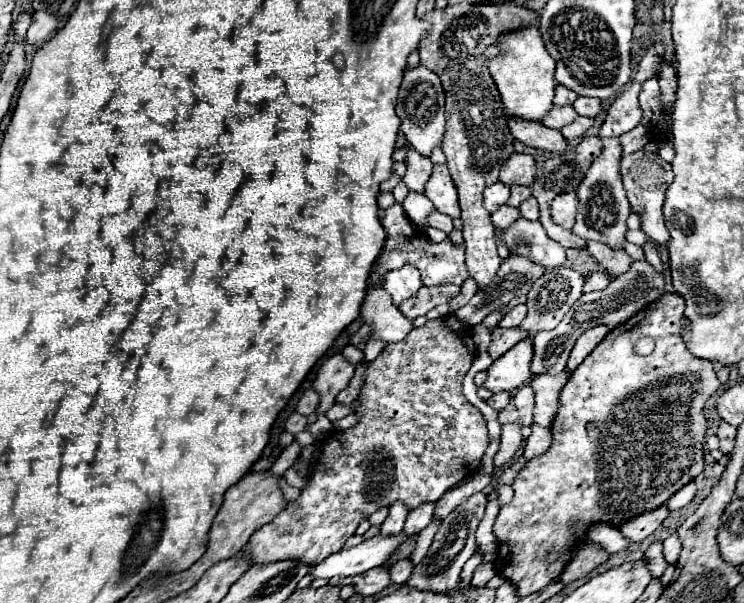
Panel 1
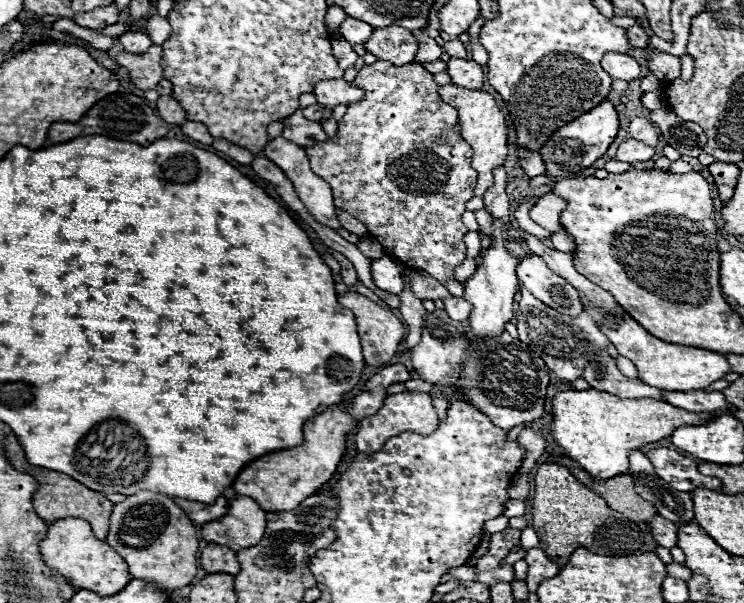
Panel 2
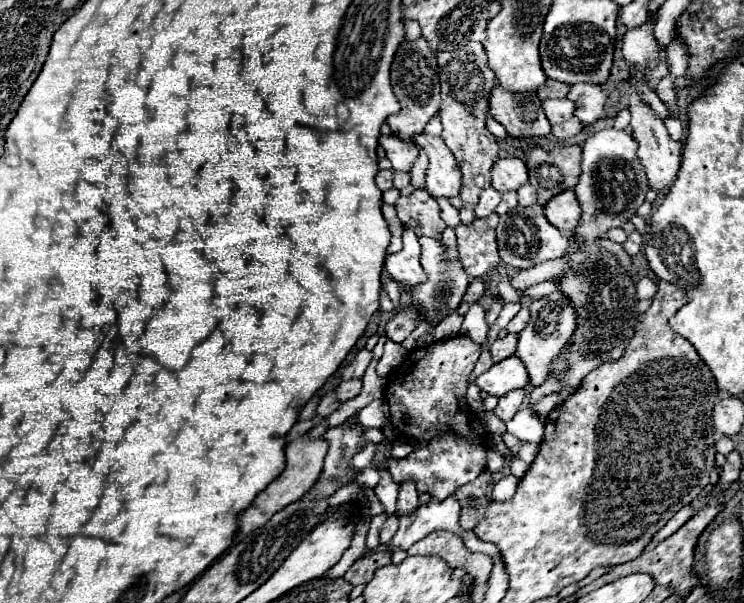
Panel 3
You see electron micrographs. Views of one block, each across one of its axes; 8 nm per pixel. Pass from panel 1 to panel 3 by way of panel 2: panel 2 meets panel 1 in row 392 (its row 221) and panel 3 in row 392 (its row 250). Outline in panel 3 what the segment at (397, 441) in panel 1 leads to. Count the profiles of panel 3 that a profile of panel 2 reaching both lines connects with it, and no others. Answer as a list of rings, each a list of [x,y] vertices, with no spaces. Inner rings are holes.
[[[454,336],[448,340],[434,342],[426,348],[418,348],[404,364],[398,368],[396,374],[388,376],[386,384],[386,400],[390,404],[390,420],[396,424],[400,432],[404,432],[408,438],[416,440],[416,452],[402,460],[390,460],[388,472],[392,478],[402,484],[404,480],[412,478],[420,492],[430,492],[432,498],[444,500],[452,496],[462,484],[472,482],[484,468],[486,468],[486,436],[480,436],[472,424],[470,424],[470,408],[466,404],[466,380],[470,372],[474,370],[478,358],[480,358],[480,344],[476,344],[468,336]]]

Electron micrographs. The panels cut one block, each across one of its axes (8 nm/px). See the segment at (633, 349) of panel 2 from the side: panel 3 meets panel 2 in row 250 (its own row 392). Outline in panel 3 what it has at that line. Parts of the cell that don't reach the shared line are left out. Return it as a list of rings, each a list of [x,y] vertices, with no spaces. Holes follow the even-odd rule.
[[[598,240],[580,242],[578,250],[570,254],[570,262],[572,262],[570,270],[560,276],[558,290],[572,302],[572,308],[576,310],[576,330],[572,336],[570,354],[566,356],[566,372],[554,376],[552,380],[546,380],[530,394],[529,409],[540,419],[543,417],[533,409],[540,398],[554,392],[558,394],[564,388],[576,388],[580,386],[584,376],[592,372],[596,366],[624,356],[624,350],[632,340],[634,328],[640,318],[640,314],[634,312],[638,300],[632,298],[632,294],[636,294],[636,282],[618,264],[618,260],[598,244]]]

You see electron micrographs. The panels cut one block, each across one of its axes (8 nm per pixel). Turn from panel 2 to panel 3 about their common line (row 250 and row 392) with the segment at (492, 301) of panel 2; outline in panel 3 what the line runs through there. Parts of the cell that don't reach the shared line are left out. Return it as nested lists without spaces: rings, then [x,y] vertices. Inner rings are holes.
[[[516,356],[506,358],[502,362],[498,362],[498,364],[492,364],[490,370],[480,374],[476,378],[476,384],[478,384],[478,388],[482,392],[500,398],[500,396],[508,394],[510,390],[528,386],[526,366]]]

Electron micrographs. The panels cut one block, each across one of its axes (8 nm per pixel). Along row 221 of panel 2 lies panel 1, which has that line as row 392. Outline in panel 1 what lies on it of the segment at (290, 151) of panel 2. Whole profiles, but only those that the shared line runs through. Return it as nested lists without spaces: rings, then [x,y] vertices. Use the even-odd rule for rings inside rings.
[[[334,354],[322,362],[318,368],[312,388],[320,394],[320,404],[316,408],[316,414],[326,414],[334,406],[334,398],[340,390],[344,390],[354,376],[354,366],[344,360],[340,354]]]

